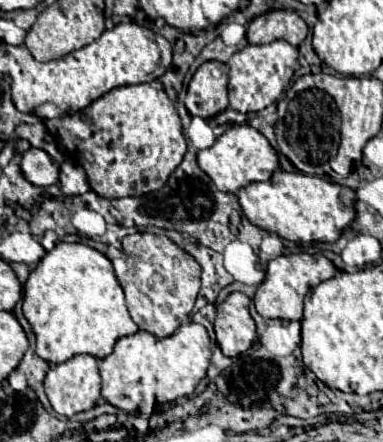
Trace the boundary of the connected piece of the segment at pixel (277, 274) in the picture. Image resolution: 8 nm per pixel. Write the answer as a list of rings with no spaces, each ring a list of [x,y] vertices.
[[[287,254],[277,256],[267,266],[267,276],[263,284],[257,288],[253,298],[257,312],[263,318],[281,318],[281,320],[301,320],[303,316],[303,298],[311,286],[321,284],[335,276],[335,266],[325,256],[311,256],[311,254]]]

